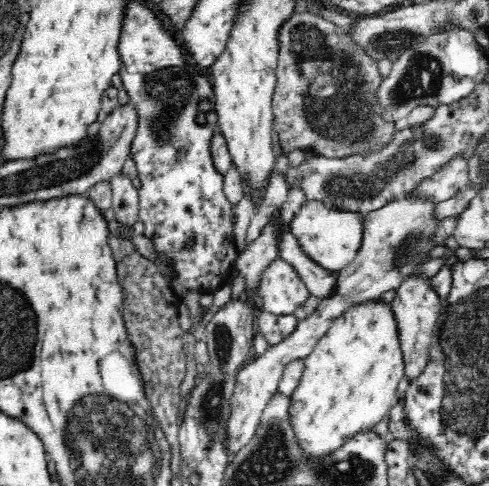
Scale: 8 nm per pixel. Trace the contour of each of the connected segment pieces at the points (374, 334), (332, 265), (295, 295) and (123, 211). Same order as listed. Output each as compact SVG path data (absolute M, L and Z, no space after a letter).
M366 299L364 302L356 303L352 305L346 312L334 319L331 328L326 331L326 335L316 344L313 352L306 357L305 370L302 376L302 381L298 384L298 388L292 394L293 396L293 408L291 409L292 425L294 425L294 431L296 431L296 437L298 441L302 443L302 447L306 450L308 455L323 455L329 453L332 449L340 446L346 437L354 434L356 431L372 429L384 416L388 415L391 408L398 402L397 386L398 382L405 378L405 361L404 354L401 348L401 338L398 327L398 321L396 321L396 315L392 310L391 304L384 302L381 299Z
M305 199L302 206L294 211L291 230L298 239L302 250L323 269L337 272L352 262L358 254L364 236L362 211L350 211L342 207L328 205L320 199Z
M278 258L262 271L256 290L259 311L282 316L293 314L310 294L292 266Z
M116 173L109 178L112 189L112 209L117 221L134 225L139 216L139 190L132 185L126 173Z

